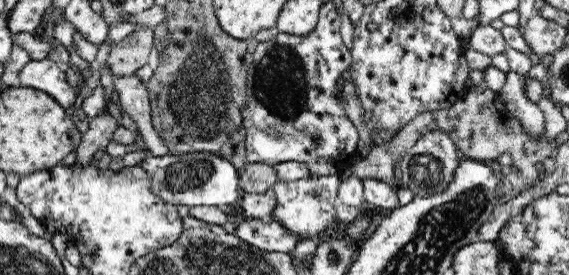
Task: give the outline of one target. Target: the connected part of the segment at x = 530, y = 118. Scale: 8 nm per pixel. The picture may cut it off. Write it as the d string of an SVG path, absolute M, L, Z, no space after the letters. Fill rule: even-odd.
M511 69L505 72L505 83L497 92L509 112L522 123L522 126L533 137L545 131L545 117L537 104L533 103L525 91L526 83L530 77L528 73L521 74Z

